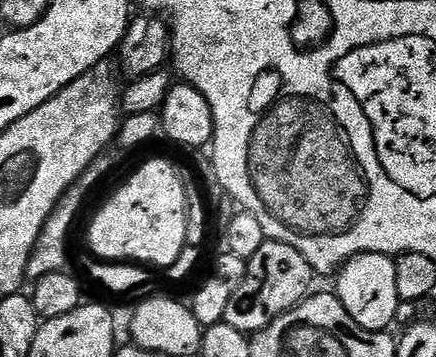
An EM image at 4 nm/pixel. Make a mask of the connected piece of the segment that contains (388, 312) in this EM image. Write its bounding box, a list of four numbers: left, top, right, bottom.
[334,253,401,333]

